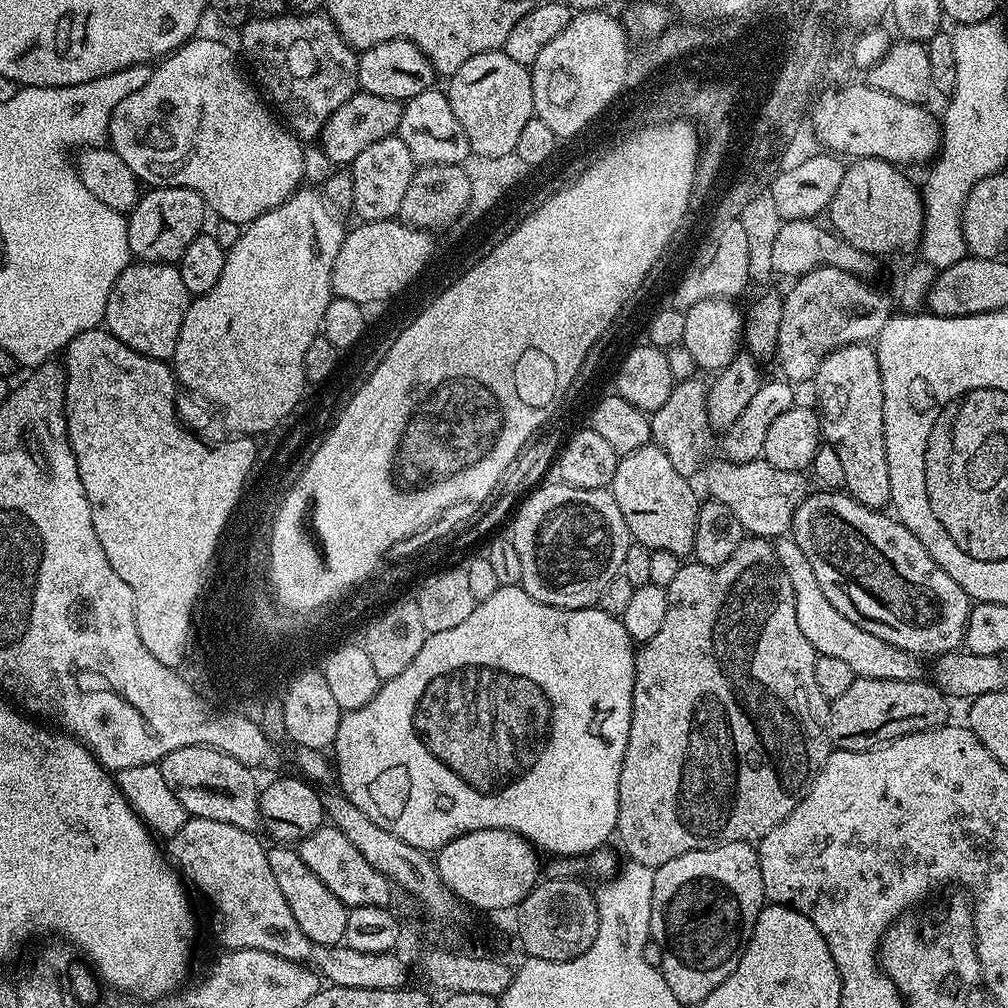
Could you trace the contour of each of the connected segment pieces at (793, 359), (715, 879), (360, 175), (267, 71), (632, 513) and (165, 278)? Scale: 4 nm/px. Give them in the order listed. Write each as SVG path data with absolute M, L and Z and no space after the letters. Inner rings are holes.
M817 266L812 272L799 277L789 292L783 293L784 309L782 310L782 326L778 326L778 346L776 347L775 363L780 363L779 375L793 385L801 386L815 381L816 372L822 366L824 359L831 352L847 344L863 344L875 341L882 326L886 326L889 316L893 315L892 304L876 288L871 288L867 279L834 268Z
M743 840L729 844L717 844L714 848L699 848L682 854L678 858L670 858L670 862L666 862L661 868L653 871L652 877L654 878L654 898L650 910L650 930L652 931L651 939L656 940L662 948L660 973L666 978L666 986L670 986L670 990L674 990L674 998L678 998L678 1002L682 1002L686 1006L698 1006L715 988L722 986L722 982L726 982L726 978L730 978L730 974L734 974L734 966L738 966L738 962L746 950L748 939L752 936L754 926L758 922L758 914L766 906L759 851L751 843Z
M397 134L382 138L382 142L374 142L366 146L358 158L350 166L354 182L354 202L352 208L360 215L361 221L391 220L399 217L402 197L410 187L410 178L414 171L414 161L410 150L406 150L406 142Z
M318 12L252 18L238 32L239 51L252 63L259 87L272 95L271 103L283 123L304 142L315 141L330 114L358 91L357 49L345 42L327 14Z
M647 444L617 459L610 491L618 502L618 510L622 510L622 518L626 518L626 526L635 543L651 548L653 552L670 550L670 554L681 558L692 556L694 530L701 506L701 501L696 500L696 492L692 489L692 483L689 477L678 474L678 470L674 470L670 458L666 458L666 454L657 444Z
M132 262L126 270L122 270L118 282L114 282L112 293L106 302L104 324L108 331L114 334L114 338L118 338L118 342L126 342L130 350L138 350L138 354L168 362L178 346L178 330L182 330L182 318L186 318L189 303L190 297L176 264Z

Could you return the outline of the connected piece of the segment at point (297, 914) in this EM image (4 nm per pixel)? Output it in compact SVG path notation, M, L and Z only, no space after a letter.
M272 846L268 848L268 861L274 879L282 890L282 898L286 906L290 906L290 914L294 914L294 922L302 926L302 934L306 934L306 938L315 944L341 943L346 934L348 909L341 900L334 898L334 894L330 894L330 890L326 890L326 886L322 886L318 874L302 862L299 851L292 846Z

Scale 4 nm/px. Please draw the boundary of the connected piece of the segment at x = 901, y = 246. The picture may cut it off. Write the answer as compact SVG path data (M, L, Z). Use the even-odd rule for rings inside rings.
M856 158L845 167L842 186L838 186L838 194L829 202L826 216L832 219L831 227L850 246L871 256L883 258L887 252L904 252L907 248L915 249L924 232L924 201L921 193L903 176L901 169L895 164L878 158Z

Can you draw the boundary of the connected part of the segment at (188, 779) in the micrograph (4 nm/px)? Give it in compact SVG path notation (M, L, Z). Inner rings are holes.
M195 744L194 746L190 746L189 748L179 748L178 750L174 750L170 754L166 754L160 761L158 762L158 774L162 777L167 786L174 792L174 797L178 798L178 802L182 804L185 808L187 815L189 817L197 816L198 818L210 818L214 822L230 822L230 826L238 826L242 830L246 830L247 832L256 832L257 829L261 827L262 821L260 818L260 794L261 789L256 788L256 780L254 777L253 769L246 767L242 762L238 762L238 758L230 758L230 754L226 754L225 752L220 752L216 748L209 748L203 744Z

